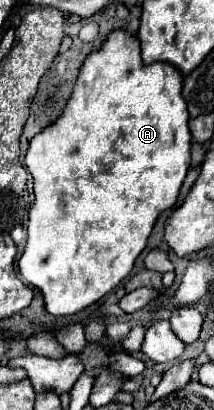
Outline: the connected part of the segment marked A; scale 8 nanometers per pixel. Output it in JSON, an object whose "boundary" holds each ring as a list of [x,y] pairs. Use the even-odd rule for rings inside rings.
{"boundary":[[[112,31],[108,35],[108,41],[104,41],[104,45],[90,53],[80,69],[80,77],[76,81],[76,87],[72,91],[72,97],[64,109],[64,113],[58,117],[56,123],[52,123],[50,127],[46,127],[40,135],[36,135],[30,143],[30,149],[26,153],[26,167],[32,173],[34,179],[34,207],[30,209],[30,217],[28,217],[28,241],[24,247],[24,253],[18,261],[20,273],[24,277],[24,281],[28,285],[34,285],[42,291],[44,301],[46,301],[46,309],[48,313],[60,317],[60,315],[74,315],[78,311],[82,311],[84,307],[96,303],[98,299],[102,299],[106,293],[110,293],[134,267],[136,257],[142,253],[142,249],[146,247],[146,239],[158,219],[158,215],[164,209],[170,209],[180,193],[180,187],[186,179],[188,167],[190,167],[190,147],[192,147],[192,135],[188,129],[188,109],[186,103],[182,99],[182,75],[176,67],[168,65],[168,63],[152,63],[152,65],[144,65],[140,59],[140,45],[138,39],[124,33],[124,31]]]}

